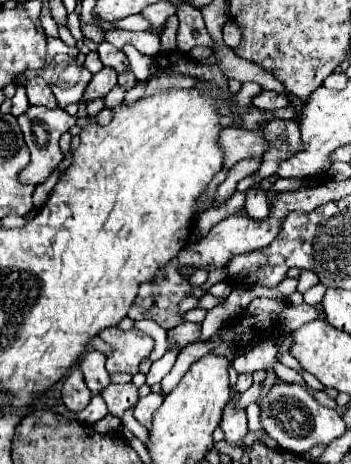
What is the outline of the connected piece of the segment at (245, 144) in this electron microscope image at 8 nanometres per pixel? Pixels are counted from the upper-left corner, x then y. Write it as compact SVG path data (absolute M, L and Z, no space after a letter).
M230 126L220 132L220 146L224 150L224 166L232 168L240 160L262 158L272 144L262 136L260 130Z

